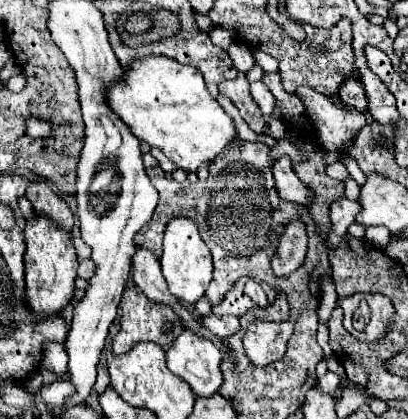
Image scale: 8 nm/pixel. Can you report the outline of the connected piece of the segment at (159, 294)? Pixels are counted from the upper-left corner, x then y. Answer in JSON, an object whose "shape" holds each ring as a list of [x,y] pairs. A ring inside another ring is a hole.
{"shape":[[[137,247],[137,253],[133,255],[133,281],[151,301],[171,307],[177,313],[177,317],[181,319],[185,329],[189,329],[189,331],[213,341],[221,349],[223,359],[229,357],[231,349],[227,347],[227,343],[221,337],[213,335],[209,329],[205,329],[201,323],[197,323],[195,317],[181,305],[181,301],[177,301],[177,299],[173,299],[173,295],[169,295],[169,289],[165,287],[165,279],[161,275],[159,259],[151,251]]]}

